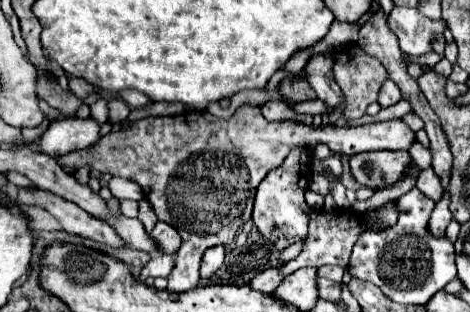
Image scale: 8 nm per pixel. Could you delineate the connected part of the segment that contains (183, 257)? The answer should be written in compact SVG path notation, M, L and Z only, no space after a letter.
M251 105L239 107L233 113L233 117L227 121L217 119L207 111L185 111L175 117L145 117L139 121L131 121L127 129L121 129L121 123L113 127L115 129L105 137L101 137L97 145L81 151L71 151L59 157L57 163L69 165L75 169L83 165L91 165L93 169L99 169L115 177L129 177L143 189L159 221L165 221L175 229L179 229L181 247L175 253L175 269L167 277L169 279L167 291L189 291L197 287L199 263L201 263L203 251L215 245L227 245L235 239L241 225L251 217L257 185L265 179L265 175L271 169L283 163L283 159L293 147L299 147L299 145L315 147L317 143L325 143L335 153L357 155L363 151L379 151L379 149L407 151L415 143L415 133L399 119L363 125L363 127L317 127L315 129L315 127L299 125L295 121L267 121L265 117L261 117L261 109Z

